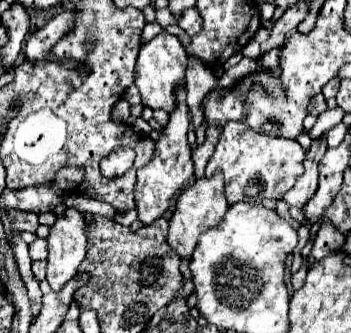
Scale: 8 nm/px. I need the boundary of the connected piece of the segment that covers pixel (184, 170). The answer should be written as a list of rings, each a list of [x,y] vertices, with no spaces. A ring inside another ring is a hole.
[[[185,90],[179,94],[179,110],[171,112],[169,124],[163,128],[161,138],[155,142],[155,154],[151,162],[137,172],[137,184],[135,184],[135,210],[137,220],[143,224],[153,224],[157,218],[161,218],[173,196],[183,192],[191,178],[193,178],[193,160],[191,160],[191,146],[187,142],[187,128],[189,128],[189,114],[185,104]]]

